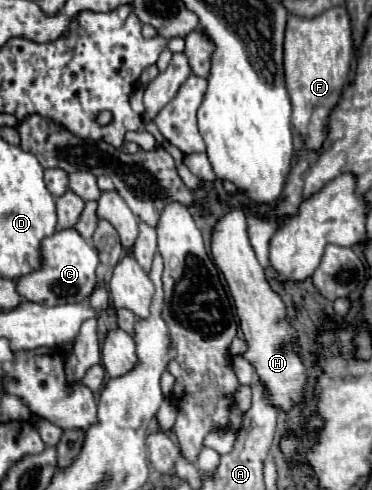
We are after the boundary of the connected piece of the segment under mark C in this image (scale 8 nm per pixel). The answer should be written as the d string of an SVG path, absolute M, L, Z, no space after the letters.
M74 228L60 230L52 234L50 238L44 240L42 244L42 268L34 270L28 276L22 276L16 280L20 296L32 302L56 306L56 304L66 304L66 302L84 302L90 298L94 292L98 278L96 278L96 268L100 266L100 258L96 248L86 242Z

